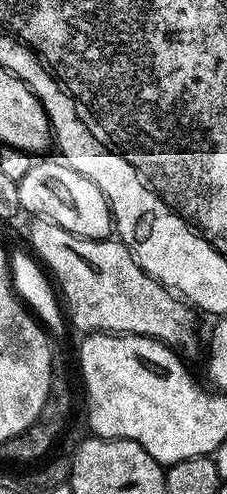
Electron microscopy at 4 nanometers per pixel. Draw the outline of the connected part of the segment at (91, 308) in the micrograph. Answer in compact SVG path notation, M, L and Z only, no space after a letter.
M40 218L31 223L33 254L52 276L69 326L71 323L81 333L147 335L175 349L193 345L195 312L179 296L145 275L121 241L114 237L85 239Z

